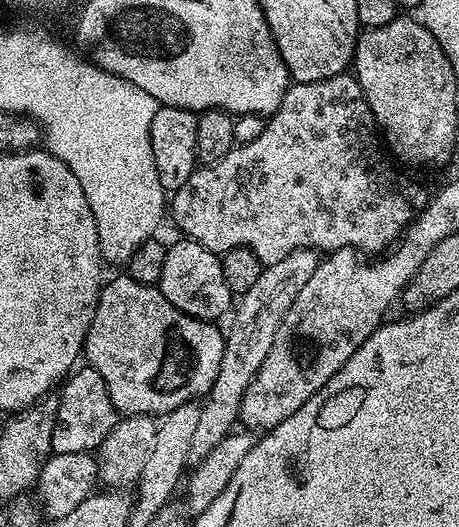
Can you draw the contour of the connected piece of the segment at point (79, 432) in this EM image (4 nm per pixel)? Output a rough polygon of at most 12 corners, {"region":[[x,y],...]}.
{"region":[[79,366],[60,387],[53,454],[93,452],[119,418],[108,385]]}

